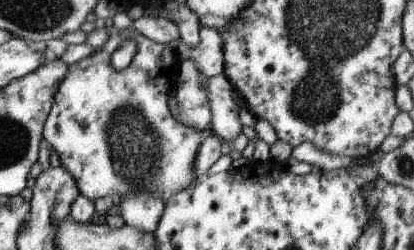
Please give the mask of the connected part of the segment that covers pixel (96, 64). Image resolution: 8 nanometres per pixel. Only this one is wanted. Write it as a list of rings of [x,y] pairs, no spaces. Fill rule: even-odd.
[[[107,27],[108,38],[100,47],[93,48],[92,54],[68,65],[64,78],[55,89],[51,109],[43,124],[41,136],[52,150],[54,164],[64,167],[72,176],[78,194],[94,201],[110,196],[116,205],[120,198],[149,192],[158,196],[162,204],[175,192],[180,192],[196,178],[195,156],[204,135],[190,126],[182,126],[170,113],[170,96],[182,77],[178,57],[167,43],[157,43],[138,33],[133,27],[117,29]],[[132,41],[134,54],[124,70],[116,72],[110,66],[110,55],[118,49],[120,42]]]

